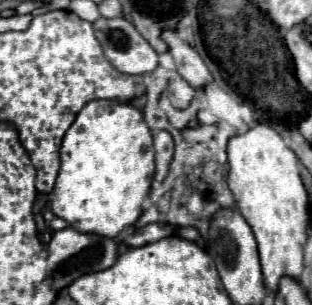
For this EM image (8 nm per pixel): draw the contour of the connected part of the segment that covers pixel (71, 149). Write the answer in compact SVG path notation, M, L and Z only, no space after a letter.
M112 99L90 101L66 131L60 147L60 161L60 173L54 191L50 193L50 209L56 217L68 221L70 227L80 233L94 233L110 239L114 239L124 227L138 221L154 179L152 133L138 109Z

